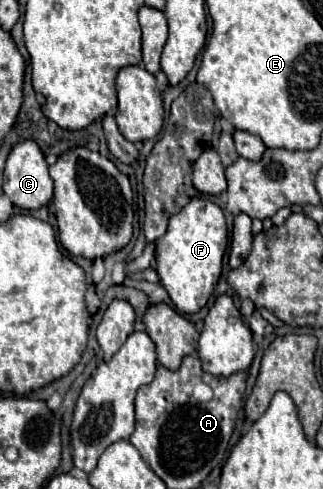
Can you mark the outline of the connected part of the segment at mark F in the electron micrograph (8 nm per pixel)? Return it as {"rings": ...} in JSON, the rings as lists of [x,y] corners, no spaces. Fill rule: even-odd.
{"rings":[[[191,199],[181,213],[169,219],[167,233],[155,243],[157,275],[179,313],[201,311],[221,277],[227,249],[227,223],[219,205],[207,199]]]}

